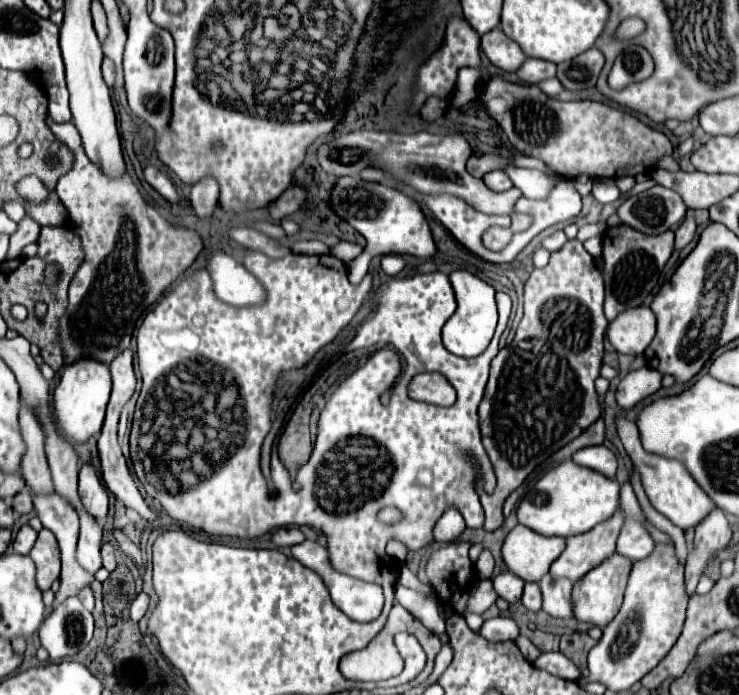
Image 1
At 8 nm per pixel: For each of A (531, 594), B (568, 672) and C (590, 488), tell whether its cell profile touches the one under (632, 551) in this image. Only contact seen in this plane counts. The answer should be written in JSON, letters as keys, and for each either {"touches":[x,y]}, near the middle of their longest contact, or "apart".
{"A":"apart","B":"apart","C":{"touches":[619,495]}}

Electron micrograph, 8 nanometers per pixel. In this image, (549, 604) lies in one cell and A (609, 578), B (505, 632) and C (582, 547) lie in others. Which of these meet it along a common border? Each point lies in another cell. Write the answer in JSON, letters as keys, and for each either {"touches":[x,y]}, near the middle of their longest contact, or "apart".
{"A":{"touches":[570,600]},"B":"apart","C":{"touches":[561,576]}}

